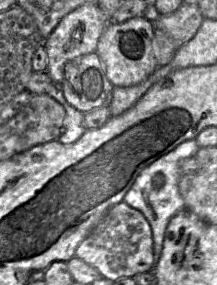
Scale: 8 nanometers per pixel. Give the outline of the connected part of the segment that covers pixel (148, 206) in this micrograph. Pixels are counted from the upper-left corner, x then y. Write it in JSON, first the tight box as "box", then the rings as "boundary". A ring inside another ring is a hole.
{"box":[123,139,200,266],"boundary":[[[195,139],[182,142],[175,149],[142,170],[123,198],[124,203],[139,210],[144,215],[151,227],[154,266],[161,255],[165,232],[169,221],[172,217],[185,209],[185,202],[179,192],[178,184],[181,174],[178,170],[178,163],[181,159],[195,157],[199,149],[200,147]],[[157,174],[162,174],[164,176],[164,185],[160,189],[155,189],[152,185],[152,179]]]}

